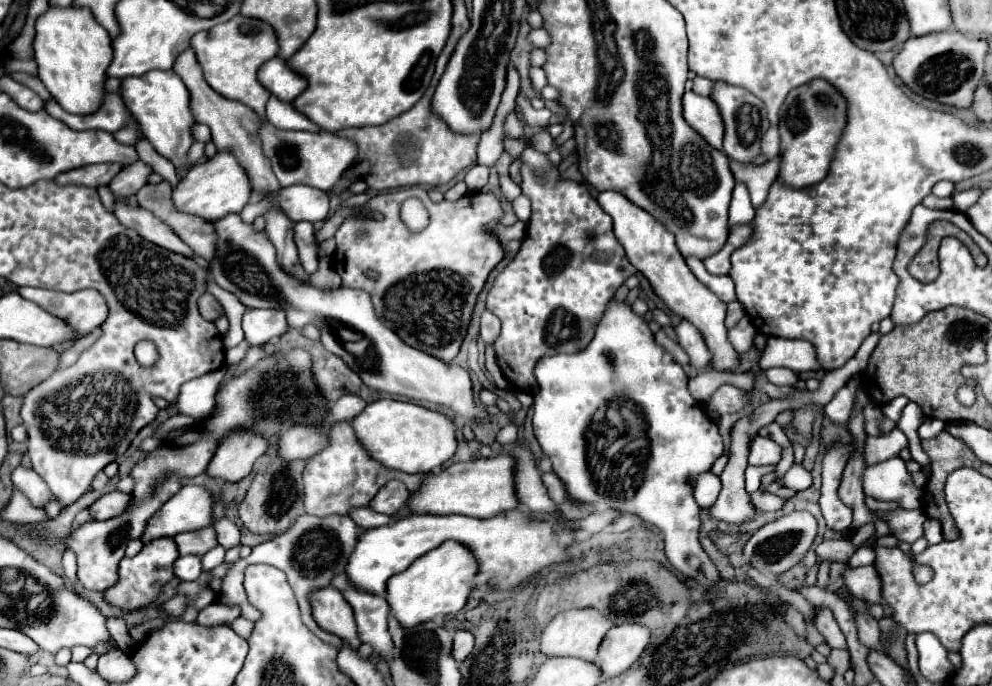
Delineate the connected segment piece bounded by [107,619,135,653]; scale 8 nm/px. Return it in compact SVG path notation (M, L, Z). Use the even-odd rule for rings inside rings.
M109 619L107 625L109 625L109 633L111 633L111 637L117 641L119 649L125 651L125 653L133 653L135 641L129 637L129 631L127 631L127 627L125 627L125 621L121 621L121 619Z

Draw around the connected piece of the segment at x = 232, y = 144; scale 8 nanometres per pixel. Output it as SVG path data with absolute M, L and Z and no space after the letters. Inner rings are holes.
M189 47L185 53L181 53L181 57L177 57L177 65L173 67L173 71L183 79L183 83L189 87L189 93L191 93L191 107L193 107L193 113L195 113L195 119L197 123L205 123L211 127L211 135L213 135L213 141L217 145L217 149L233 149L235 157L239 159L239 163L245 167L251 183L253 183L253 189L255 191L261 191L263 195L267 193L273 193L279 187L279 181L277 177L273 177L271 173L271 165L269 165L269 159L265 157L263 153L263 147L261 147L261 139L259 139L259 129L261 129L261 119L259 115L243 105L241 101L233 101L233 99L227 99L223 95L219 95L217 91L213 91L205 77L203 77L203 69L201 65L197 63L195 59L195 53L193 49Z

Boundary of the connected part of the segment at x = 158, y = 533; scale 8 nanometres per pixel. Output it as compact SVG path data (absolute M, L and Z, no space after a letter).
M185 485L157 511L157 515L149 519L145 537L141 541L173 537L177 533L209 527L213 525L213 505L215 499L205 487Z

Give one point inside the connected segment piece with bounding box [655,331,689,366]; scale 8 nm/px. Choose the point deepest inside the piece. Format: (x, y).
(676, 351)

